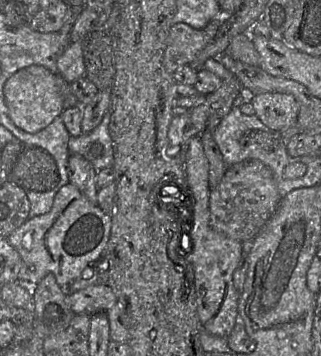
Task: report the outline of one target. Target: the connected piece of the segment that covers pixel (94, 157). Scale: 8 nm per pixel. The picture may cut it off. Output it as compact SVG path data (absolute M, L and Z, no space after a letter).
M109 111L103 116L99 125L88 134L69 138L70 155L80 155L87 159L96 171L113 166L113 149L109 135Z

